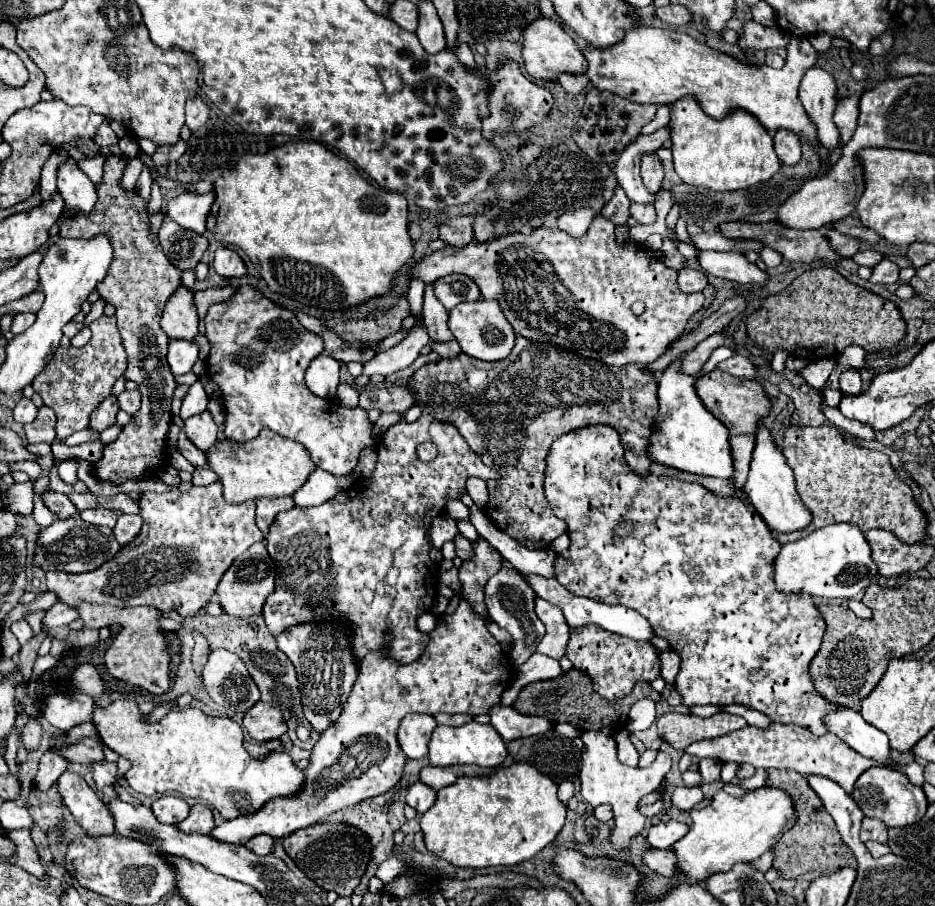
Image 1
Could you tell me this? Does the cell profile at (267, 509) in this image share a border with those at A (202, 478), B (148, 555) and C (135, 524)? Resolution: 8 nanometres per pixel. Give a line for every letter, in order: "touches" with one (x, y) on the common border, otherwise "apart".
A: apart
B: touches (255, 521)
C: apart

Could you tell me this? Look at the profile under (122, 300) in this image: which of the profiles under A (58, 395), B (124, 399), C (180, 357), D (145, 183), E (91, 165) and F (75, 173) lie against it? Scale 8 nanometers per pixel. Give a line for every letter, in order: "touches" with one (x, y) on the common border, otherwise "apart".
A: touches (121, 345)
B: touches (140, 402)
C: touches (167, 360)
D: touches (140, 197)
E: touches (102, 172)
F: touches (84, 213)

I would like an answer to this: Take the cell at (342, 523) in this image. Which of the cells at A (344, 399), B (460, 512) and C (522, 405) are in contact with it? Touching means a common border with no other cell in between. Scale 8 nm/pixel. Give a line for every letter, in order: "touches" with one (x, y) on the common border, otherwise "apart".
A: apart
B: touches (450, 500)
C: touches (467, 445)

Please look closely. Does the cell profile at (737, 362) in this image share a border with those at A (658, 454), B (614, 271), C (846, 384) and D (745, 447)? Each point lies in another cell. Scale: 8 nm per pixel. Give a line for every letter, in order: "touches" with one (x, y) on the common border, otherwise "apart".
A: touches (725, 360)
B: apart
C: apart
D: apart

